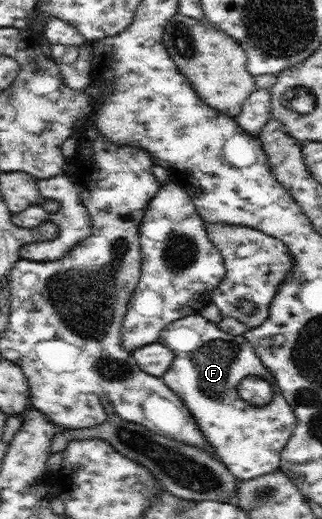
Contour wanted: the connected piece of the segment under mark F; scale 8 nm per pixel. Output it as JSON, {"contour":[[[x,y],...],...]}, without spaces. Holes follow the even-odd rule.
{"contour":[[[197,314],[169,324],[158,342],[171,348],[174,355],[171,367],[162,379],[187,406],[201,434],[215,448],[216,460],[239,482],[279,470],[282,450],[297,425],[297,416],[276,387],[274,375],[256,356],[256,350],[244,334],[226,334],[215,322]],[[249,376],[259,376],[271,386],[273,397],[267,405],[249,405],[239,397],[239,384]]]}

